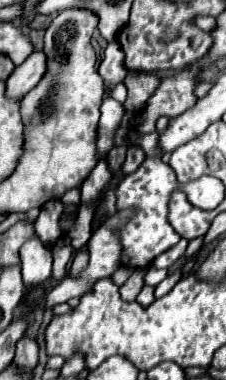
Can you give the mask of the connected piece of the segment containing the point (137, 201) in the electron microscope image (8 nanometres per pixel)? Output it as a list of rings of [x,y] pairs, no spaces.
[[[147,157],[141,167],[127,175],[119,187],[115,189],[117,195],[117,211],[133,207],[135,213],[129,217],[129,221],[117,229],[119,245],[121,245],[121,263],[131,269],[145,269],[151,265],[151,261],[171,249],[181,237],[167,225],[167,201],[171,197],[171,191],[181,187],[175,181],[175,173],[169,165],[165,165],[159,157]]]

